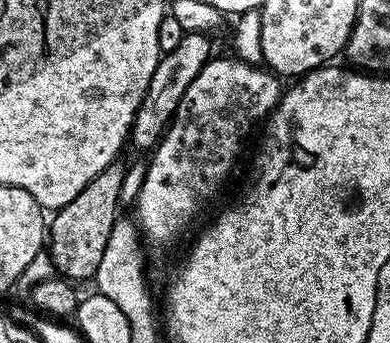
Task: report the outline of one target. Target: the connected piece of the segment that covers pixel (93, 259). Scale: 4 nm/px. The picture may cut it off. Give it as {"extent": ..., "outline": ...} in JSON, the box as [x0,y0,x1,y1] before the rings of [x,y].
{"extent":[47,160,125,283],"outline":[[[124,160],[112,161],[71,203],[56,210],[47,225],[47,252],[53,260],[53,268],[60,276],[74,282],[82,283],[96,278],[107,239],[111,239],[111,227],[119,220],[117,208],[121,205],[121,192],[125,189]]]}

